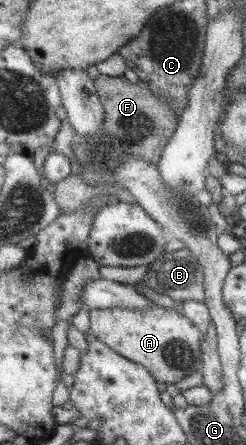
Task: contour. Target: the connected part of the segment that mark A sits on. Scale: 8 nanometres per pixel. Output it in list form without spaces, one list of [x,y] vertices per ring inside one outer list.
[[[152,304],[147,309],[91,308],[88,314],[89,332],[95,339],[121,357],[142,365],[161,383],[177,383],[186,375],[201,369],[201,340],[207,339],[204,332],[179,310]]]

